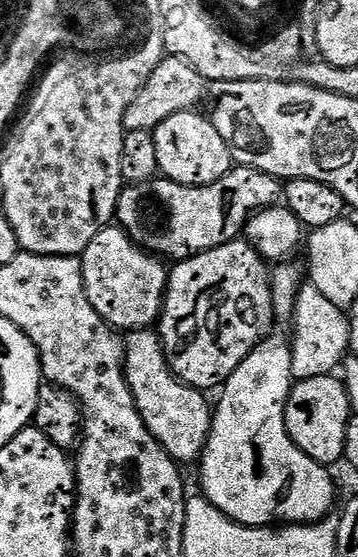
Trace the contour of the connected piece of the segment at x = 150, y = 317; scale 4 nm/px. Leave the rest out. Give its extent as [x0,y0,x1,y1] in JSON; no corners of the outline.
[80,227,169,330]

